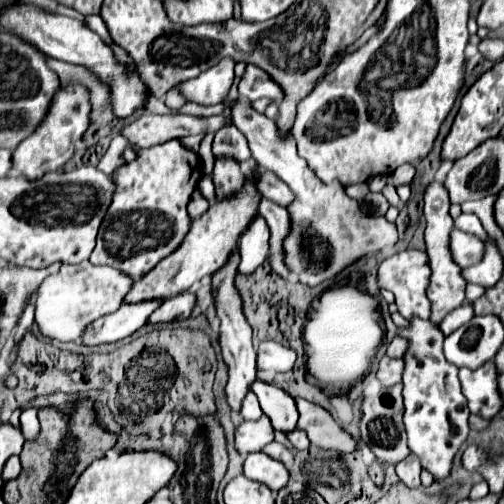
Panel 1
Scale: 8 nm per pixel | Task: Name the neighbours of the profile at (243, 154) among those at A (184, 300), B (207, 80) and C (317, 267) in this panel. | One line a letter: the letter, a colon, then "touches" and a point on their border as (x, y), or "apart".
A: apart
B: apart
C: touches (244, 136)

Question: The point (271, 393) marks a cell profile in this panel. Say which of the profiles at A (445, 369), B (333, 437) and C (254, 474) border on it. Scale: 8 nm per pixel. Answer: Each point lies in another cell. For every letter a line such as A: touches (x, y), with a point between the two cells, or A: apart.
A: apart
B: touches (297, 412)
C: apart

